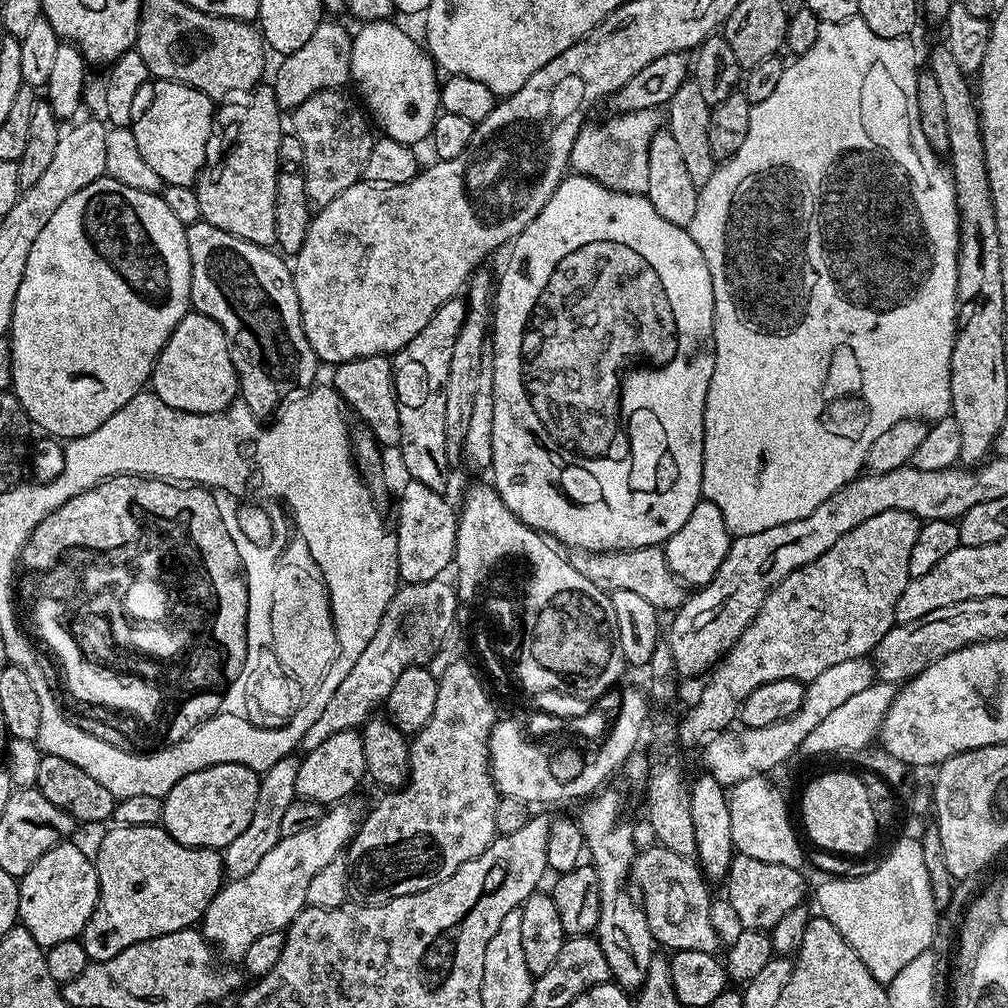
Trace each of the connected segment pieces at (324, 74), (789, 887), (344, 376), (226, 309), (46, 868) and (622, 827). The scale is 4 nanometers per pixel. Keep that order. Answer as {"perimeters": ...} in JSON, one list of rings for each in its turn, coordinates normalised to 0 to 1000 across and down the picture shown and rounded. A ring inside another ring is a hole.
{"perimeters":[[[[322,18],[318,20],[315,30],[312,30],[312,34],[308,34],[307,40],[300,47],[292,50],[292,54],[281,57],[277,61],[279,63],[274,67],[272,86],[274,88],[274,102],[278,104],[279,108],[289,109],[295,107],[300,101],[304,101],[304,97],[308,97],[319,89],[323,89],[324,87],[337,89],[342,86],[341,82],[343,84],[346,82],[349,73],[350,33],[348,31],[344,32],[333,20],[336,19]]],[[[727,848],[722,860],[720,892],[724,899],[728,899],[728,904],[739,922],[762,925],[772,919],[772,915],[779,907],[784,907],[784,903],[799,896],[796,866],[794,861],[772,859],[772,855],[752,855],[752,851]]],[[[385,353],[351,355],[342,361],[332,362],[330,369],[333,370],[327,375],[327,381],[333,385],[340,400],[346,406],[354,405],[365,416],[364,424],[372,433],[374,440],[382,445],[392,445],[397,438],[399,423],[395,419],[395,399],[389,374],[388,356]]],[[[201,220],[186,223],[185,240],[190,261],[189,305],[212,315],[212,319],[220,323],[226,336],[226,344],[230,347],[237,396],[254,413],[265,415],[273,407],[274,401],[281,402],[295,396],[315,377],[315,358],[300,323],[300,312],[287,259],[282,259],[285,257],[270,246],[244,240],[232,232],[224,232],[224,228],[216,228],[216,224]]],[[[61,835],[46,843],[46,847],[42,847],[42,851],[38,851],[38,855],[34,855],[27,867],[18,873],[19,916],[26,923],[30,923],[30,927],[34,927],[34,935],[38,935],[45,942],[50,938],[58,938],[58,935],[76,932],[82,926],[87,912],[93,907],[99,890],[99,876],[92,850],[88,846],[86,849],[77,838],[71,836]]],[[[595,784],[582,791],[578,798],[573,816],[595,876],[595,914],[589,928],[597,938],[597,946],[601,946],[601,955],[611,977],[620,982],[634,982],[637,974],[641,974],[641,962],[649,947],[649,934],[639,898],[625,880],[627,854],[631,852],[633,838],[627,830],[626,819],[615,811],[619,806],[619,794],[613,787]]]]}

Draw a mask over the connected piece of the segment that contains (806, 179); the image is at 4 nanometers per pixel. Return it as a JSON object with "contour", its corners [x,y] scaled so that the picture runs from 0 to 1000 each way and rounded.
{"contour":[[[855,19],[836,20],[830,24],[814,23],[812,30],[812,42],[804,46],[804,50],[796,58],[787,59],[784,63],[785,69],[776,73],[776,81],[768,85],[768,93],[760,97],[760,101],[752,101],[746,104],[744,113],[744,129],[740,129],[740,141],[732,145],[732,149],[726,156],[717,160],[711,166],[710,172],[700,181],[698,187],[692,190],[692,206],[688,208],[688,216],[683,221],[684,232],[688,240],[696,248],[696,256],[700,256],[700,264],[706,270],[706,287],[708,288],[708,343],[710,344],[710,358],[708,359],[708,371],[706,381],[702,385],[702,394],[698,404],[698,457],[696,458],[696,482],[694,487],[697,495],[708,498],[712,506],[716,506],[716,514],[720,514],[720,522],[727,533],[739,532],[740,530],[752,530],[752,526],[764,526],[764,522],[776,522],[776,518],[788,518],[792,514],[800,514],[809,504],[827,486],[839,482],[844,476],[854,471],[857,464],[857,455],[868,437],[873,432],[879,431],[887,419],[912,415],[918,419],[928,419],[941,412],[944,408],[944,396],[942,395],[942,351],[946,347],[946,335],[948,334],[948,311],[950,303],[948,300],[948,285],[950,284],[950,244],[952,243],[952,209],[946,197],[948,182],[944,180],[941,164],[938,162],[927,148],[922,147],[919,141],[919,133],[915,133],[915,125],[911,125],[909,116],[909,48],[904,39],[876,40],[859,26]]]}

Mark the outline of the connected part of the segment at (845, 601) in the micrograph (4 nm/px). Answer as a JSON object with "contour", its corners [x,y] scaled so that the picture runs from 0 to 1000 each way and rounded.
{"contour":[[[879,506],[875,510],[867,510],[867,514],[859,514],[859,518],[843,526],[843,530],[835,530],[835,534],[831,534],[831,538],[827,538],[815,554],[788,565],[779,575],[772,577],[772,581],[768,581],[756,597],[746,619],[736,625],[734,632],[709,660],[710,668],[695,685],[690,699],[679,711],[674,711],[674,737],[687,742],[690,737],[693,739],[717,727],[721,723],[718,721],[731,713],[739,692],[760,677],[776,673],[801,677],[812,673],[815,665],[831,661],[831,657],[860,652],[869,644],[874,633],[889,618],[891,593],[902,574],[903,546],[907,542],[907,534],[911,534],[913,521],[914,517],[901,508]]]}

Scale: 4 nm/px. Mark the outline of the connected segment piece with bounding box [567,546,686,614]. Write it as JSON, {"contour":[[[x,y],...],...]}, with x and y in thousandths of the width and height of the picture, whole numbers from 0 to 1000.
{"contour":[[[637,542],[636,544],[622,544],[616,548],[576,548],[571,546],[563,555],[565,562],[569,562],[569,565],[573,565],[573,569],[585,573],[585,577],[589,577],[589,581],[593,581],[599,587],[606,589],[613,585],[625,585],[628,589],[641,593],[641,597],[645,597],[645,601],[649,601],[656,608],[670,608],[681,594],[680,580],[664,565],[658,543]]]}

